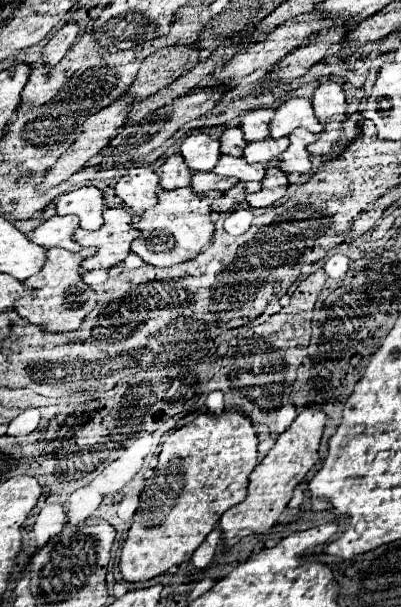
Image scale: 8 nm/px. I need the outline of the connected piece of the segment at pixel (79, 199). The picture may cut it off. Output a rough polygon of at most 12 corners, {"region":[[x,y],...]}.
{"region":[[80,187],[56,199],[58,215],[78,215],[82,229],[100,229],[104,197]]}

